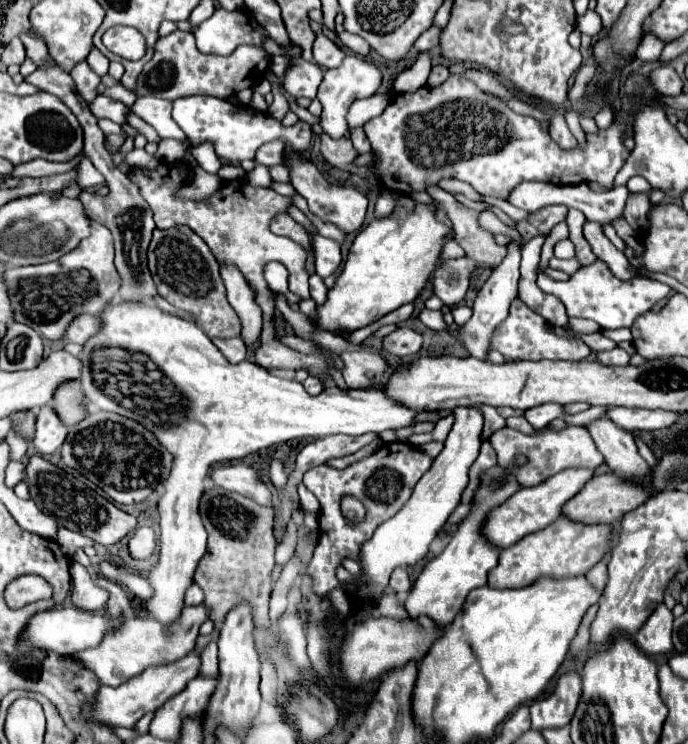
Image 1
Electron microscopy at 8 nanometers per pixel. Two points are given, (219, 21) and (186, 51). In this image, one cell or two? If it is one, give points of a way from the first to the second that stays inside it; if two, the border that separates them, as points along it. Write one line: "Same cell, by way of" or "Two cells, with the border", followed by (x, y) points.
Two cells, with the border (192, 32), (196, 39), (197, 49), (206, 54), (227, 56), (231, 55), (237, 47), (246, 44), (262, 46)

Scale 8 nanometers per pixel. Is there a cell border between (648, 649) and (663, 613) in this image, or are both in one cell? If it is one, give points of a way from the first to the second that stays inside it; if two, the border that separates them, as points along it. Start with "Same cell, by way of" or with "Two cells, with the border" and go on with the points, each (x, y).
Same cell, by way of (655, 642)

